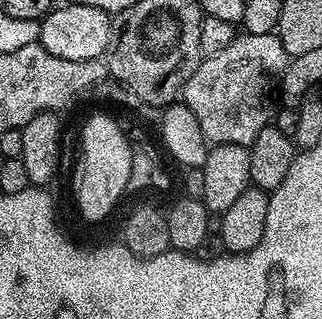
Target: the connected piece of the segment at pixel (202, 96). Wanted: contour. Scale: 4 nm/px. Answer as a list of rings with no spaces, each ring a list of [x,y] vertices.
[[[242,32],[234,36],[230,45],[223,47],[219,55],[204,58],[186,79],[183,90],[183,103],[199,119],[199,127],[203,127],[206,141],[213,145],[250,146],[253,140],[274,120],[279,108],[279,82],[285,72],[287,54],[283,51],[283,43],[276,33],[267,35],[251,35]]]

